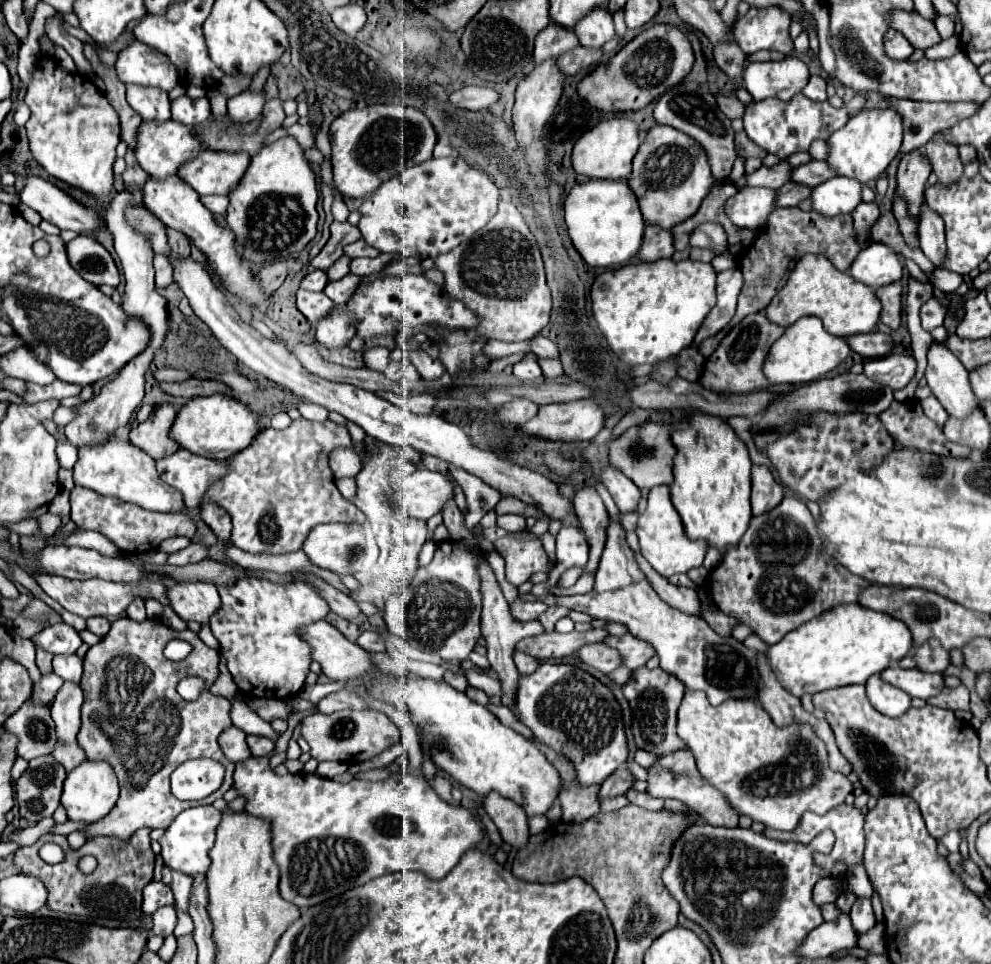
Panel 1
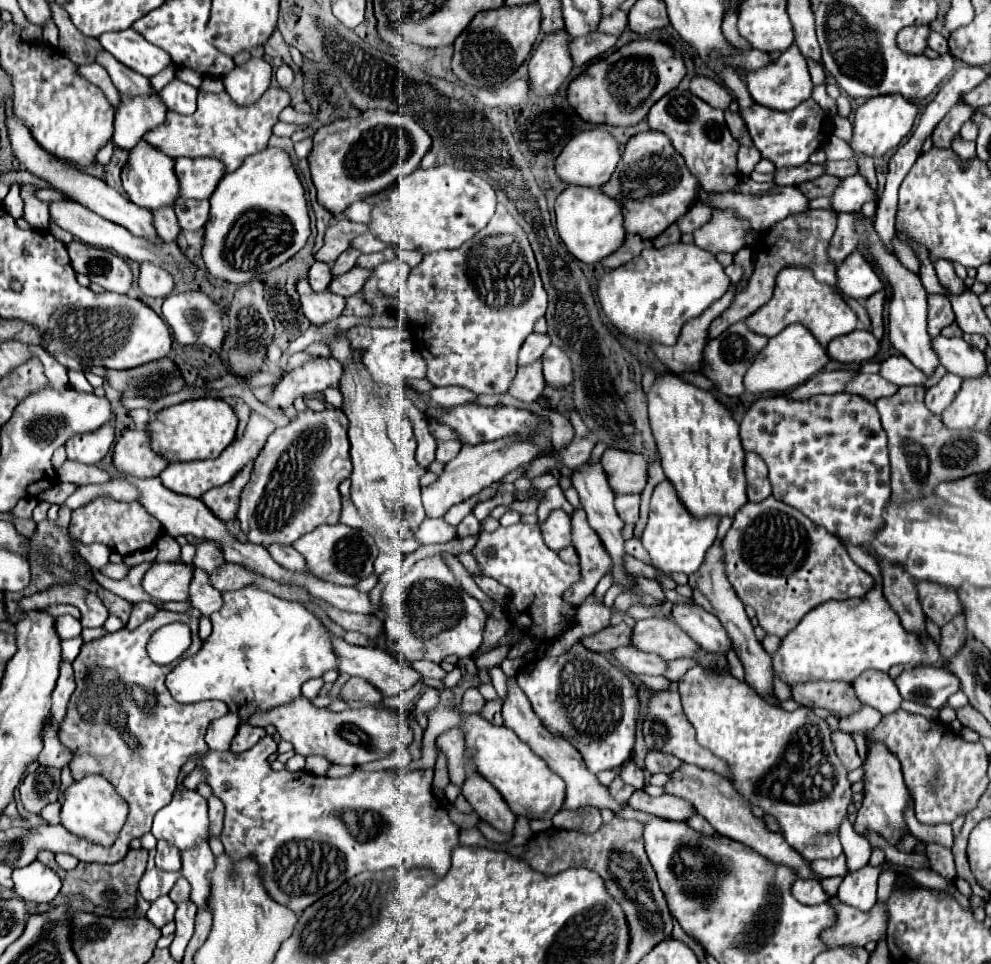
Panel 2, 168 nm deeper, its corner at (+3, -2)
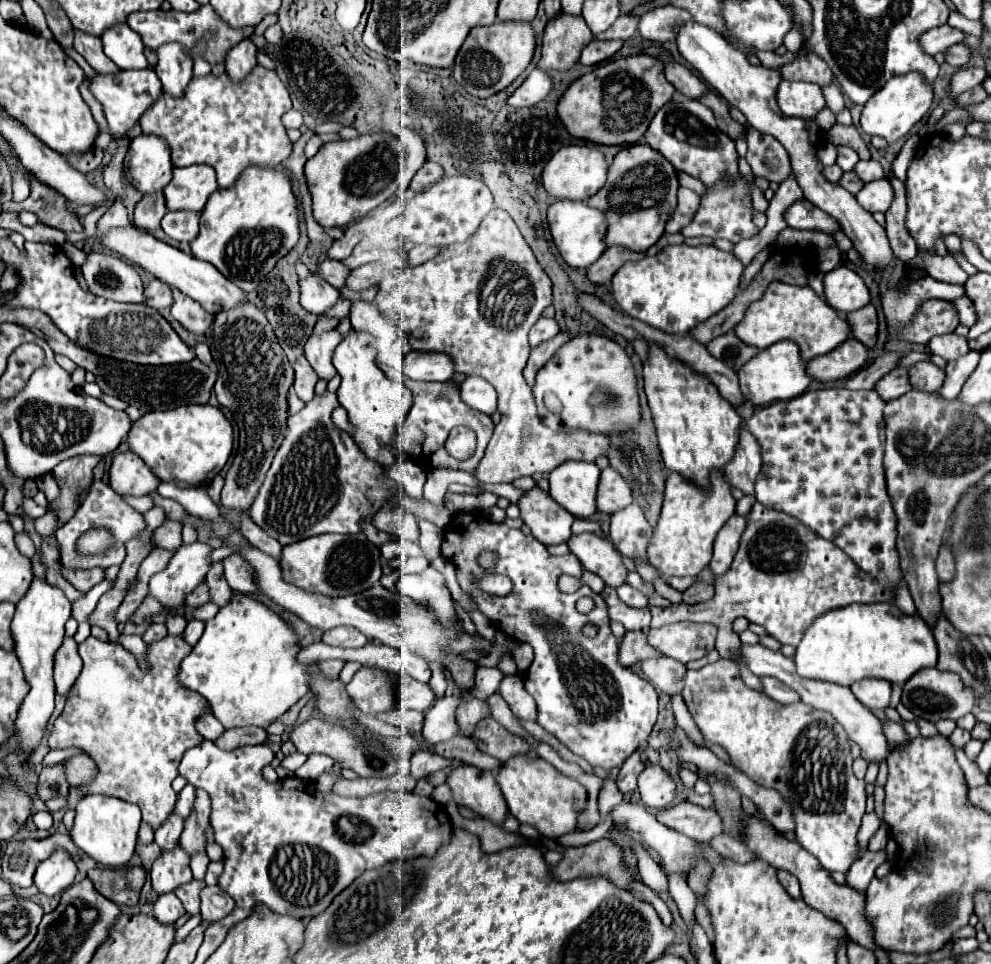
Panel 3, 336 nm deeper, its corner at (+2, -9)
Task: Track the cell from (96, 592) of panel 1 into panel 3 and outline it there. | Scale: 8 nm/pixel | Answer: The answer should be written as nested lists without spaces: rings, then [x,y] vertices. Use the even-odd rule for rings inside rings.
[[[200,541],[182,545],[170,559],[168,567],[150,579],[148,595],[158,599],[166,609],[180,609],[186,595],[204,581],[210,567],[208,553],[210,547]]]

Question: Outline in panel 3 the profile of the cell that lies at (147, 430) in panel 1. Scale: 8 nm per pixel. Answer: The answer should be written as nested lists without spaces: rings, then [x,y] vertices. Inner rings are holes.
[[[134,451],[114,455],[108,473],[110,485],[118,495],[148,495],[160,485],[160,479]]]

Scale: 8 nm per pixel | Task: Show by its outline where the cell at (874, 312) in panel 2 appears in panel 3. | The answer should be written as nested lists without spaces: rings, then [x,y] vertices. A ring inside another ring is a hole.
[[[866,305],[858,311],[852,311],[846,315],[846,319],[852,325],[852,337],[860,339],[868,349],[876,345],[876,333],[878,333],[878,315],[874,305]]]

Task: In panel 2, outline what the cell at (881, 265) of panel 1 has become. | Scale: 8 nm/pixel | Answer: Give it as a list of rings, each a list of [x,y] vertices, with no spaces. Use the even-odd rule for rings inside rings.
[[[853,252],[837,266],[837,286],[849,298],[867,298],[883,290],[883,282],[861,252]]]

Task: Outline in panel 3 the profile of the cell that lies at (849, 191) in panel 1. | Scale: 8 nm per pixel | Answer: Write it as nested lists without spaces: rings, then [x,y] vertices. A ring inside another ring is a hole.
[[[888,179],[870,181],[856,195],[856,201],[860,203],[860,207],[866,209],[868,213],[876,213],[876,211],[886,213],[892,199],[894,199],[894,189]]]

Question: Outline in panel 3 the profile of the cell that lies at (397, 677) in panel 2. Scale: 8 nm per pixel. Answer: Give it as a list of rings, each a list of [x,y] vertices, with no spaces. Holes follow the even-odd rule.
[[[392,675],[392,677],[398,681],[396,683],[396,689],[400,693],[398,705],[414,709],[414,711],[424,711],[426,707],[430,707],[430,703],[434,701],[434,693],[432,693],[430,685],[420,683],[406,675]]]

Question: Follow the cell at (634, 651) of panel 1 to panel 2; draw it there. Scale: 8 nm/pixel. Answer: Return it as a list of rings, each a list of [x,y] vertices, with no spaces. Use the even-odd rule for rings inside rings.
[[[667,616],[639,620],[633,628],[633,646],[645,652],[659,652],[665,660],[691,658],[699,650],[699,644]]]

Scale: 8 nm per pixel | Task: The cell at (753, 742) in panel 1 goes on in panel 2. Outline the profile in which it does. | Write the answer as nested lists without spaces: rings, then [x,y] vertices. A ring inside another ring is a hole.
[[[697,664],[679,678],[677,690],[681,696],[683,712],[693,724],[699,744],[731,764],[737,792],[741,792],[751,806],[761,806],[767,814],[773,814],[779,820],[781,832],[789,846],[809,862],[839,856],[843,852],[839,842],[839,826],[847,816],[849,804],[853,802],[853,792],[847,770],[835,752],[829,724],[811,708],[799,706],[797,710],[787,712],[775,704],[769,704],[749,684],[733,678],[727,670],[713,672]]]

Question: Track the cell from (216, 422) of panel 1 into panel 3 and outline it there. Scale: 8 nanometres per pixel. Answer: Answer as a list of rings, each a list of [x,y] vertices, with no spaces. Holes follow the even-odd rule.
[[[184,405],[170,411],[152,411],[140,417],[128,435],[130,449],[144,459],[160,481],[200,485],[208,483],[232,453],[234,431],[220,407]]]

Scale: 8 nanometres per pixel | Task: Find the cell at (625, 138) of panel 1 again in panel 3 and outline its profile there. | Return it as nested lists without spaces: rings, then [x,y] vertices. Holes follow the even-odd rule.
[[[592,143],[590,145],[568,145],[556,151],[556,155],[546,163],[542,171],[542,183],[544,183],[544,189],[556,199],[586,201],[592,195],[596,195],[600,187],[604,187],[606,173],[608,173],[608,163],[598,145],[592,145]]]

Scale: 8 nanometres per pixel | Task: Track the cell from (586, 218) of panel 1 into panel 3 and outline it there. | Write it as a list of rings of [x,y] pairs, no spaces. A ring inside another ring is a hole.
[[[556,201],[548,209],[548,225],[558,247],[558,253],[570,267],[588,269],[600,255],[606,251],[604,235],[608,229],[608,221],[604,219],[604,211],[588,207],[586,201]]]

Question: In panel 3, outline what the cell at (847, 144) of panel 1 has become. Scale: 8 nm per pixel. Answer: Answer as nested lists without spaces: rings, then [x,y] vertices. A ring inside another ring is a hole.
[[[908,73],[908,75],[898,75],[890,79],[872,99],[862,109],[860,125],[866,135],[882,137],[886,139],[888,145],[894,145],[898,139],[906,137],[910,129],[926,117],[932,105],[932,87],[924,83],[924,79],[918,73]]]

